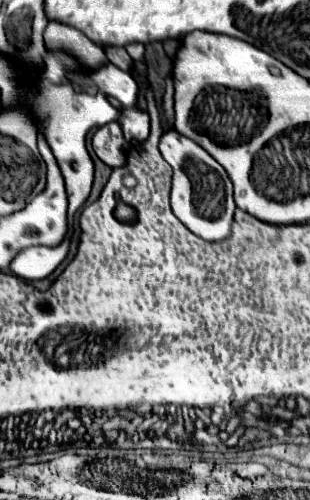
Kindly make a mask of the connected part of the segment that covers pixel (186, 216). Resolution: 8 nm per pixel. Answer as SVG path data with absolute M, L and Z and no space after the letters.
M164 131L158 143L160 155L174 169L172 177L172 213L200 239L222 241L232 233L236 203L232 199L232 181L224 167L214 161L198 143L180 135L178 131Z

